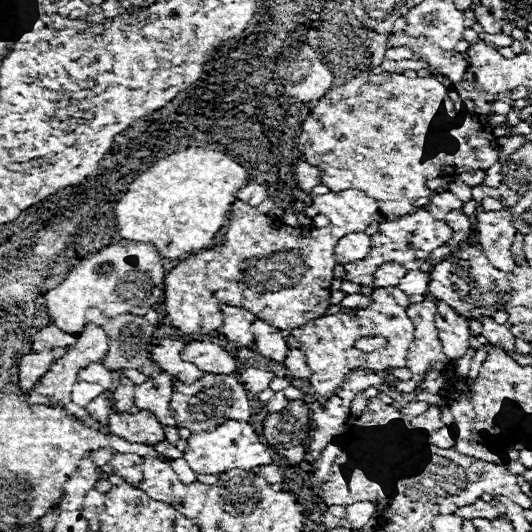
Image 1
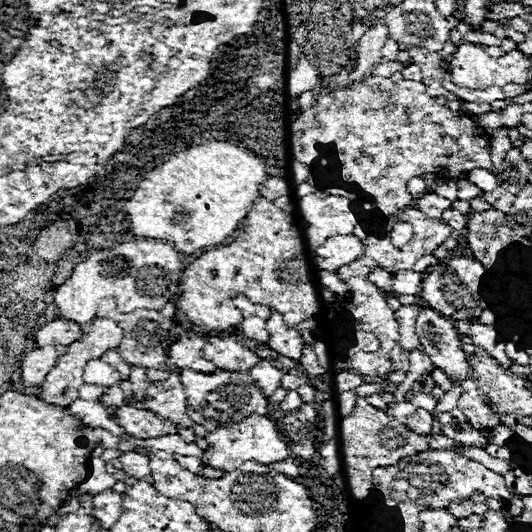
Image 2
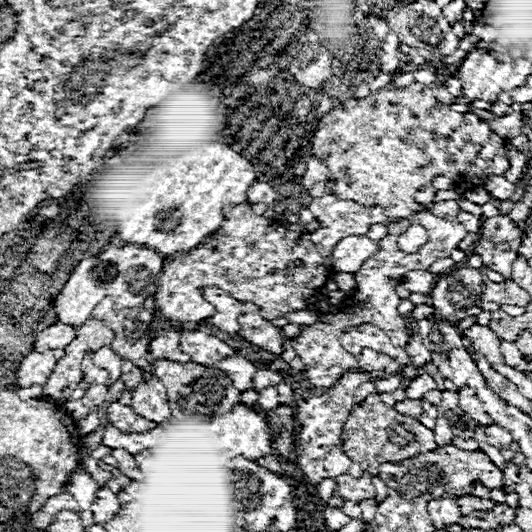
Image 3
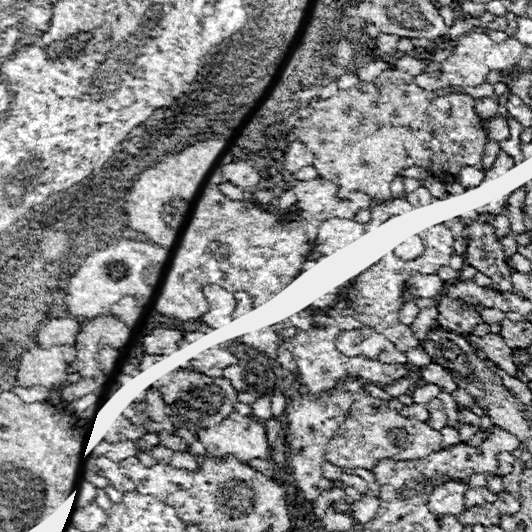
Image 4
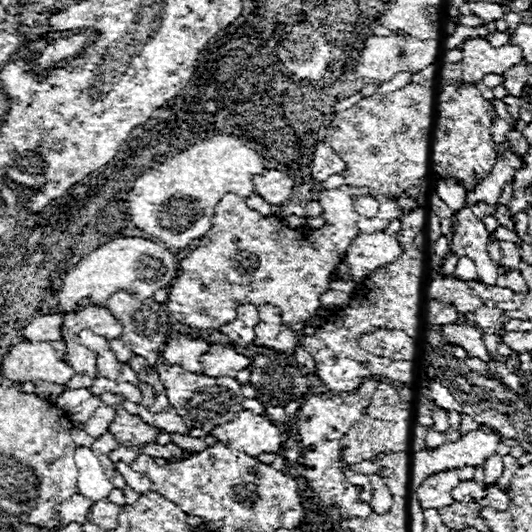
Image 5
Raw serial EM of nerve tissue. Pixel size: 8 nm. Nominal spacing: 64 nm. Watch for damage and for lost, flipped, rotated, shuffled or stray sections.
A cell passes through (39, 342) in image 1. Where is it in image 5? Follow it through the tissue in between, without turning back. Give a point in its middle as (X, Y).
(48, 328)

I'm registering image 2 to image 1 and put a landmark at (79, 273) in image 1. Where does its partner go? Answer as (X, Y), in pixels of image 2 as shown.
(88, 272)

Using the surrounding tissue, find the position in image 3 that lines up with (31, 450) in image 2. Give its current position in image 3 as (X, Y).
(26, 446)

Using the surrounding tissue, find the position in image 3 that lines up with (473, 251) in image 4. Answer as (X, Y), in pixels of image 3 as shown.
(481, 244)

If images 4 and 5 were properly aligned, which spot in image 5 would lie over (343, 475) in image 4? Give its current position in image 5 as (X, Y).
(360, 471)

